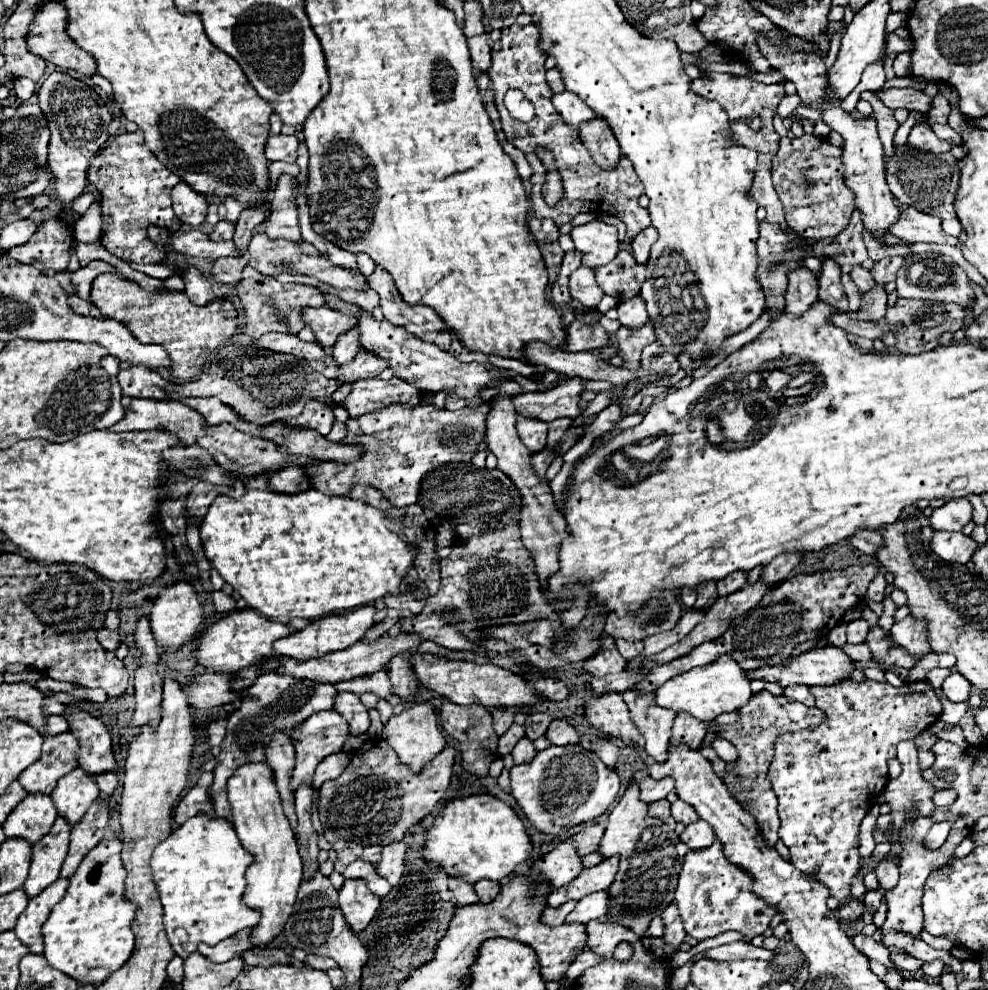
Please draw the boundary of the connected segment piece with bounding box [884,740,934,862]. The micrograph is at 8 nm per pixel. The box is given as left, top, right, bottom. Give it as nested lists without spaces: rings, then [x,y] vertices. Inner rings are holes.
[[[904,740],[898,744],[898,760],[902,764],[902,774],[896,778],[896,780],[888,780],[886,788],[884,788],[884,796],[886,796],[886,802],[892,806],[892,826],[894,826],[894,840],[892,840],[892,850],[890,854],[886,854],[884,858],[892,858],[898,862],[898,852],[900,852],[900,844],[896,842],[896,838],[900,836],[900,826],[904,824],[904,816],[910,814],[910,812],[920,812],[924,816],[930,816],[930,812],[934,810],[934,802],[932,802],[932,796],[934,796],[934,788],[930,782],[926,782],[922,776],[920,776],[920,766],[918,766],[918,748],[914,744],[914,740]]]

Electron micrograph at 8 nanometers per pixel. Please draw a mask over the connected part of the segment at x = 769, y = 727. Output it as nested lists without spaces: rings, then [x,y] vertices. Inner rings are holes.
[[[760,692],[752,696],[752,700],[740,708],[740,720],[730,726],[714,726],[714,732],[728,742],[732,742],[740,758],[736,764],[728,764],[728,774],[724,784],[728,786],[730,794],[758,820],[762,830],[762,838],[774,846],[778,840],[778,814],[776,814],[776,794],[768,784],[768,764],[774,756],[774,742],[780,734],[796,732],[808,726],[818,726],[824,720],[824,712],[818,708],[806,708],[804,704],[790,702],[786,696],[772,696],[770,692]]]

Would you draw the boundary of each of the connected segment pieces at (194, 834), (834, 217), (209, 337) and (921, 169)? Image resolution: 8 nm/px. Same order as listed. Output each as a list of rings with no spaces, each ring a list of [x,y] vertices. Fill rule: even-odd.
[[[204,814],[190,818],[154,850],[150,868],[164,906],[164,928],[174,952],[182,960],[186,960],[196,950],[198,944],[204,942],[214,946],[226,940],[228,936],[234,936],[238,930],[254,928],[254,924],[260,920],[260,914],[256,910],[250,910],[242,902],[242,894],[246,888],[244,872],[250,864],[252,856],[248,856],[248,852],[242,848],[232,824],[228,824],[228,820],[224,818],[208,818]]]
[[[806,134],[802,138],[782,138],[780,150],[772,160],[772,184],[774,190],[784,206],[786,212],[786,224],[796,234],[804,236],[806,240],[824,240],[830,236],[840,234],[854,212],[854,194],[844,184],[844,166],[842,166],[842,148],[832,146],[826,138],[818,138],[812,134]]]
[[[100,274],[88,298],[104,318],[122,322],[142,344],[160,344],[170,358],[168,370],[174,378],[188,382],[196,378],[210,354],[234,336],[238,328],[238,312],[228,300],[214,300],[208,306],[196,306],[184,292],[144,292],[136,282],[124,280],[118,274]]]
[[[904,144],[904,146],[894,146],[894,152],[886,162],[888,186],[890,186],[892,194],[896,196],[896,200],[904,206],[912,206],[920,212],[942,218],[944,230],[952,236],[960,236],[960,232],[962,232],[954,204],[952,204],[956,186],[958,186],[958,176],[960,176],[960,168],[958,168],[958,160],[952,156],[952,152],[928,154],[924,150]]]

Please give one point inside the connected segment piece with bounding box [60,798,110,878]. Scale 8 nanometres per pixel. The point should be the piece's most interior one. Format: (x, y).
(89, 831)

